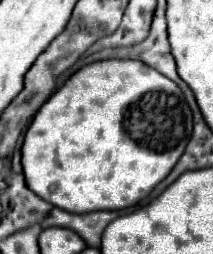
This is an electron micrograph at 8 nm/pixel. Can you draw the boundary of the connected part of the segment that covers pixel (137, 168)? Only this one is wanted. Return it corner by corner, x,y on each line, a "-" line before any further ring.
136,60
92,62
74,72
36,112
22,146
28,188
66,212
122,210
136,206
170,174
192,136
192,110
182,90
158,70

